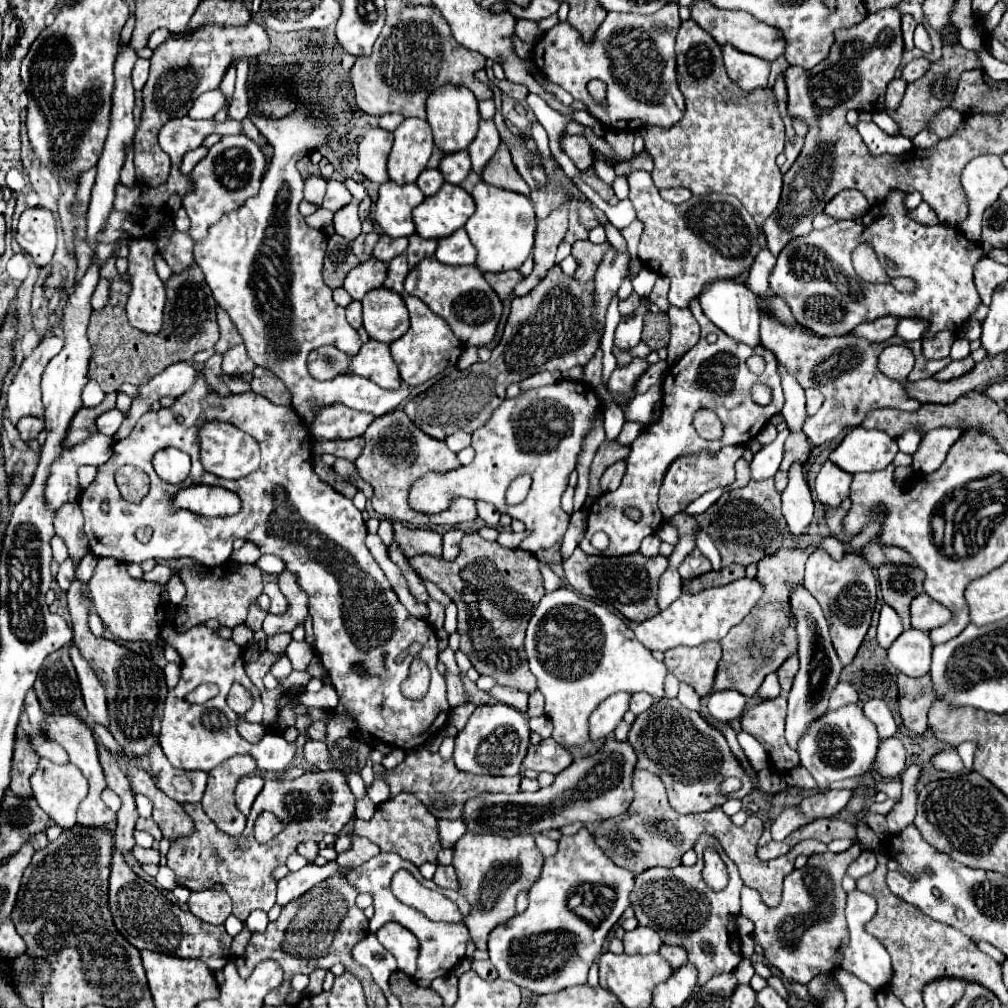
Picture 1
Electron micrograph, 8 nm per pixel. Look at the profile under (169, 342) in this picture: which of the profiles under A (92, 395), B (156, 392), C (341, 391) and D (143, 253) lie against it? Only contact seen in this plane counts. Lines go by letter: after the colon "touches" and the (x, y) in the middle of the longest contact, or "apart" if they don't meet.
A: touches (98, 384)
B: touches (165, 368)
C: touches (207, 283)
D: touches (163, 311)

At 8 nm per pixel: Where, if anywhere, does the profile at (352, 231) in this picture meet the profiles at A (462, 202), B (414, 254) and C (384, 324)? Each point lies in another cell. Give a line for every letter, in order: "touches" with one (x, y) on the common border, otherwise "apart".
A: apart
B: apart
C: apart

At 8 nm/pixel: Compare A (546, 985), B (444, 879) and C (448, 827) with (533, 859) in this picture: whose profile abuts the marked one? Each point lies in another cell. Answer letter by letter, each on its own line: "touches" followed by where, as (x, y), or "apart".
A: touches (495, 927)
B: touches (456, 875)
C: touches (458, 838)

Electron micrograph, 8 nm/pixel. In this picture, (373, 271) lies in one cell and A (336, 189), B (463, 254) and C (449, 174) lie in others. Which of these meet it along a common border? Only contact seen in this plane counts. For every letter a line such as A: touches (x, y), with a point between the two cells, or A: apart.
A: apart
B: apart
C: apart

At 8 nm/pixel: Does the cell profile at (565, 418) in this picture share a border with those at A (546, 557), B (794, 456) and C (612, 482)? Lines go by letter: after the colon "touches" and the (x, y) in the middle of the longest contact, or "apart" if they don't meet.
A: touches (549, 547)
B: apart
C: apart

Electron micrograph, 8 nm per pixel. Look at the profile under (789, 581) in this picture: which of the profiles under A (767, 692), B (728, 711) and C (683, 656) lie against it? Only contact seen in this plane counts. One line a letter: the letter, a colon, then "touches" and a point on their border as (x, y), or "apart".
A: touches (763, 681)
B: touches (735, 690)
C: touches (717, 665)

